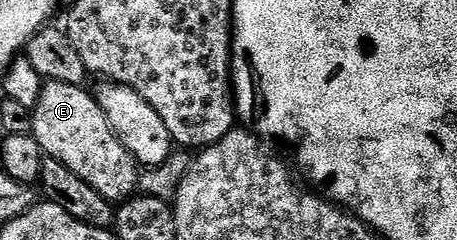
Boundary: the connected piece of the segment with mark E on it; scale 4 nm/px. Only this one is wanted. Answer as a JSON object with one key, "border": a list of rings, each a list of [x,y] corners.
{"border":[[[54,80],[44,81],[41,85],[41,93],[39,100],[33,109],[33,131],[31,135],[37,139],[39,146],[45,151],[46,157],[51,160],[59,161],[63,166],[67,166],[67,170],[71,170],[71,174],[75,174],[79,178],[83,178],[83,182],[87,182],[87,186],[91,186],[91,190],[95,190],[101,197],[110,202],[124,202],[138,191],[138,175],[139,165],[133,159],[132,154],[125,149],[119,142],[119,138],[115,138],[115,134],[111,130],[111,126],[107,122],[107,118],[103,114],[103,110],[97,105],[97,97],[92,91],[84,92],[86,89],[79,84],[68,84],[67,82],[55,82]]]}

